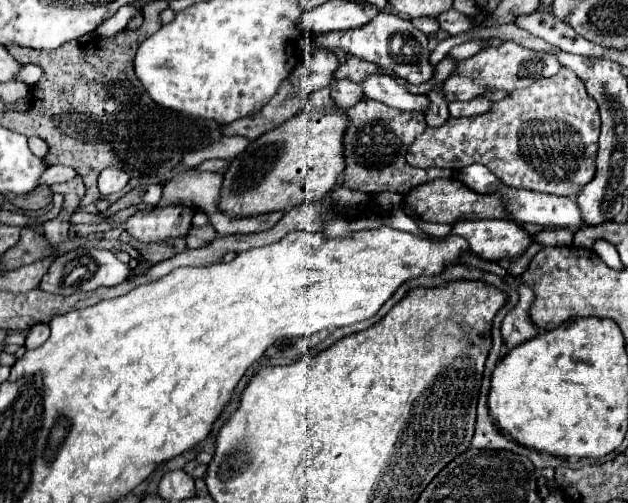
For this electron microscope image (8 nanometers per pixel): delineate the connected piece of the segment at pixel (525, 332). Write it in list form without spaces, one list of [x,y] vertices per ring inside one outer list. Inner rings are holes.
[[[527,285],[519,287],[519,301],[517,305],[505,315],[501,323],[501,337],[503,345],[511,351],[519,343],[525,343],[537,335],[535,325],[529,321],[529,307],[533,303],[533,291]]]

